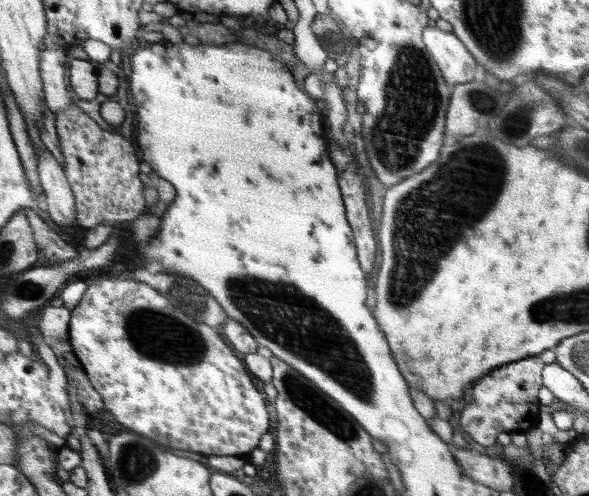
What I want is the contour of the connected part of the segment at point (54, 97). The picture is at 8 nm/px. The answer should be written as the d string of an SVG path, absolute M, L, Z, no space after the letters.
M46 46L39 51L39 71L43 79L45 104L53 112L59 112L70 107L68 86L65 84L66 52L59 47Z

